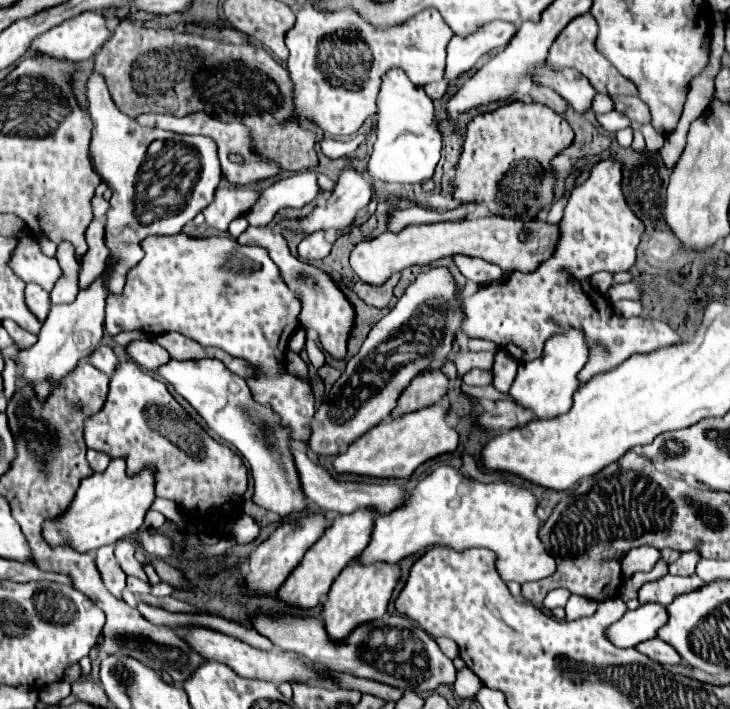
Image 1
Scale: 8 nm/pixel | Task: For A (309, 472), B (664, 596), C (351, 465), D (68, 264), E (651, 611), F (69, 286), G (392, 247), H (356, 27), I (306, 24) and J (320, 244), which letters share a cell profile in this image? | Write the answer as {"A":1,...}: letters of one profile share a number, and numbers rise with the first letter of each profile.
{"A":1,"B":2,"C":3,"D":4,"E":5,"F":4,"G":6,"H":7,"I":7,"J":8}

